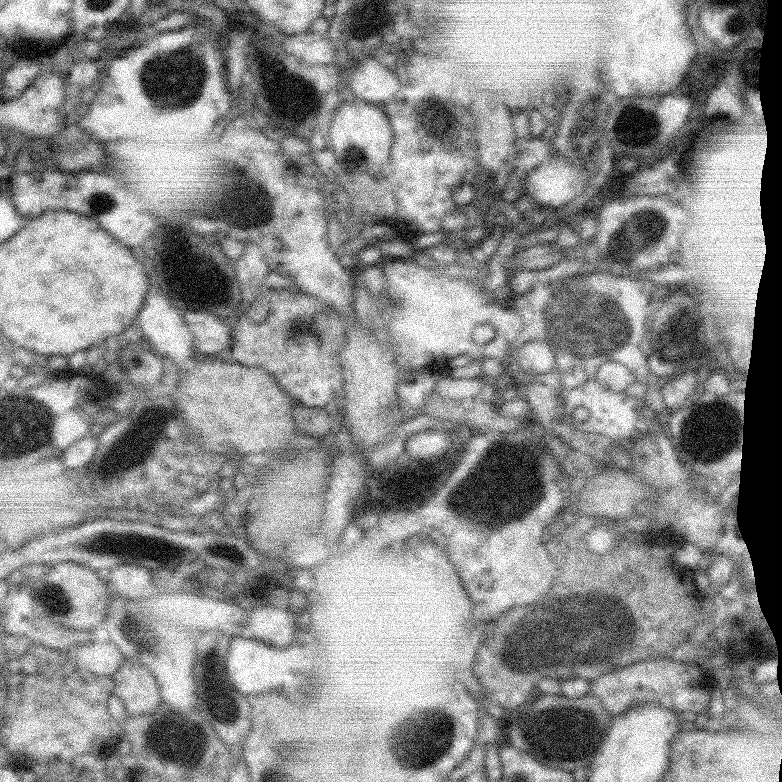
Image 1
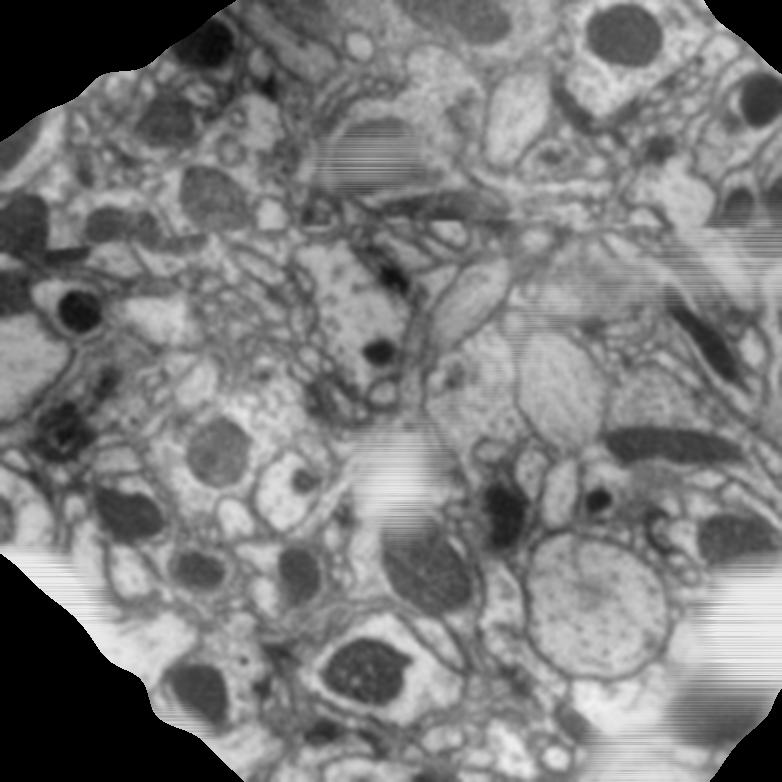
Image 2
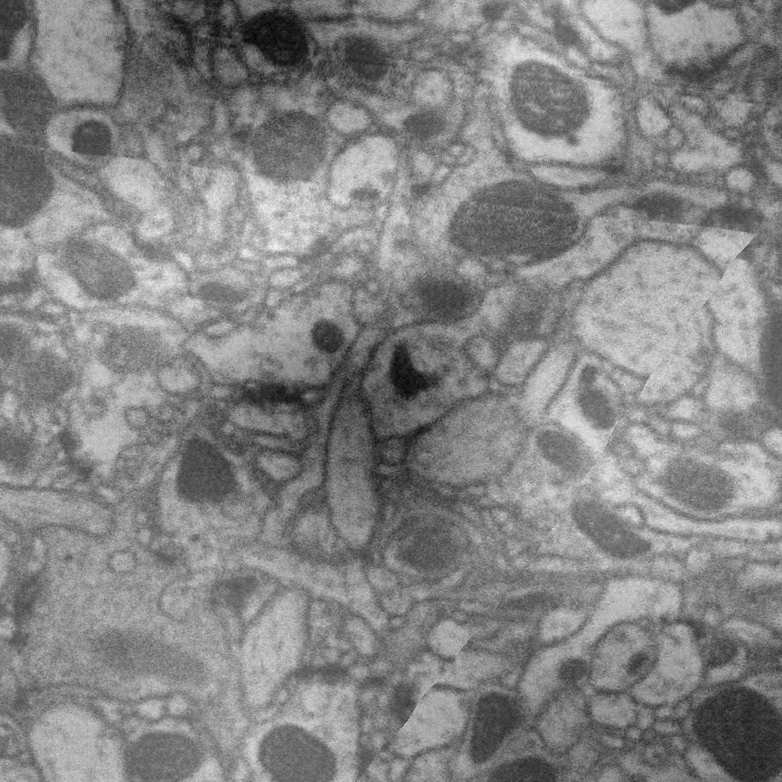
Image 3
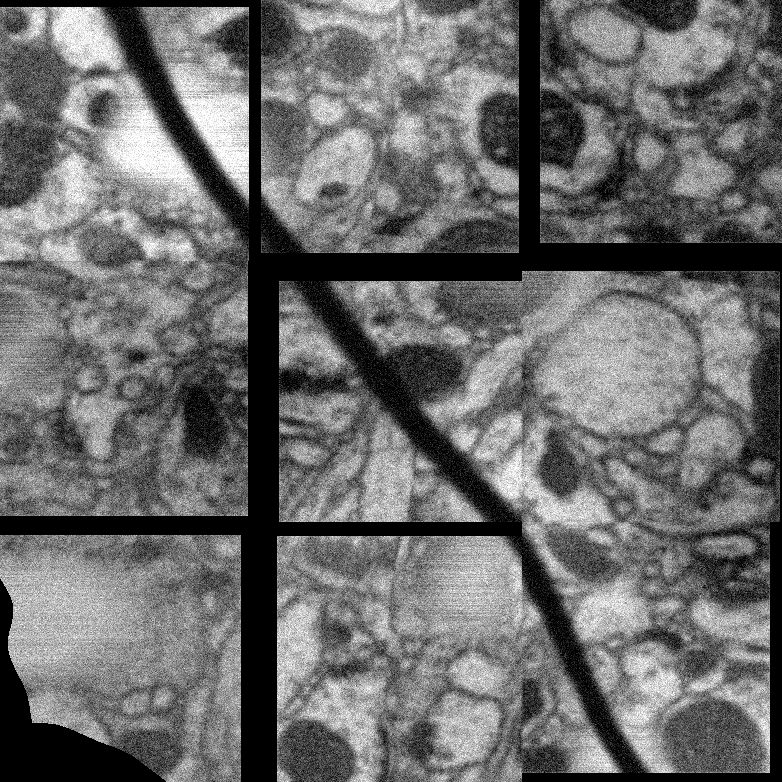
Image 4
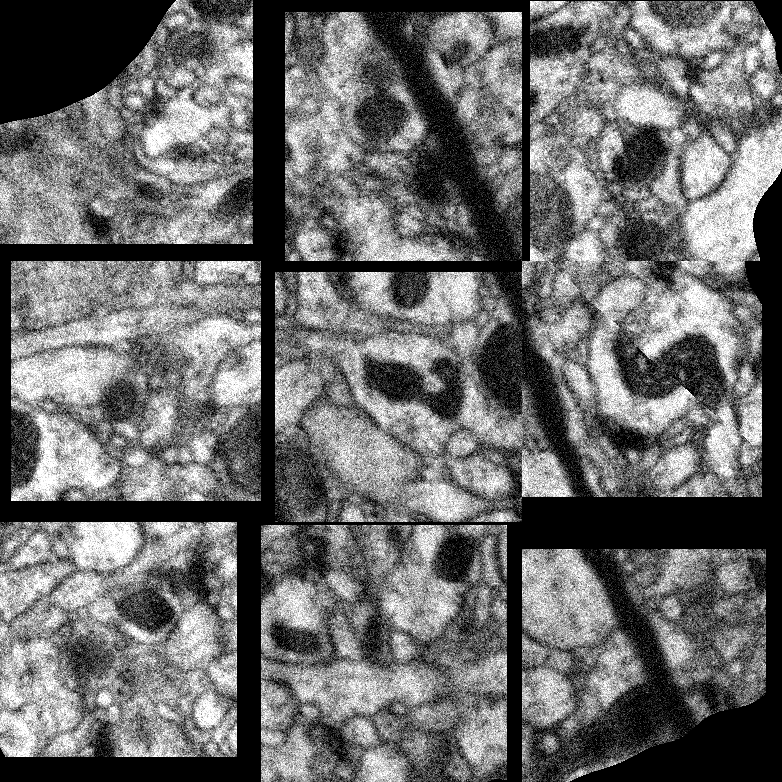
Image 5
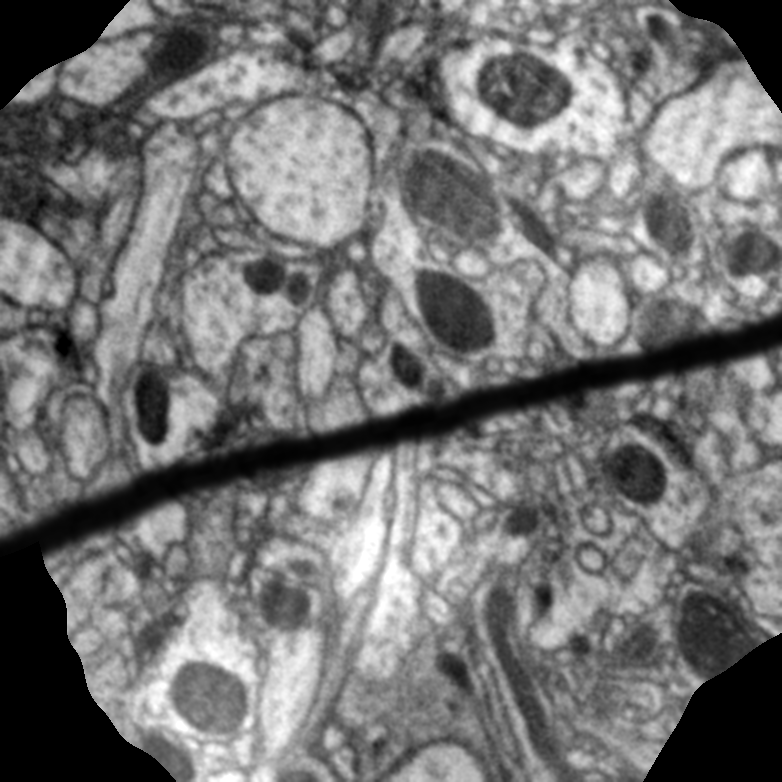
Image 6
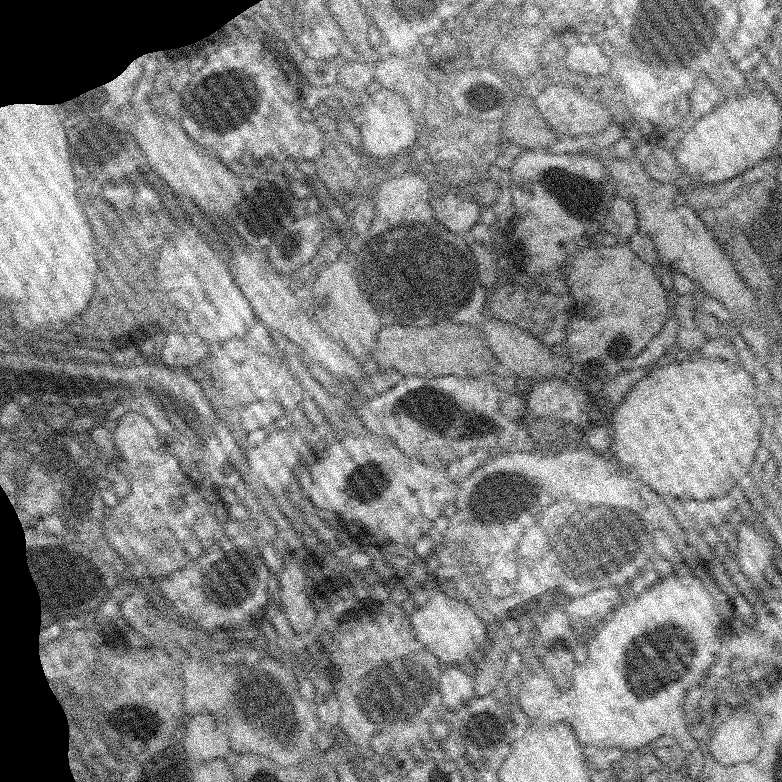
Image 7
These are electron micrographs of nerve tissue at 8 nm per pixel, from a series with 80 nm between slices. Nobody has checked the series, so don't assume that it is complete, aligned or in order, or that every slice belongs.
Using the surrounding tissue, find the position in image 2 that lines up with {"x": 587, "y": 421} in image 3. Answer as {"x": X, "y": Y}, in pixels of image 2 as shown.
{"x": 622, "y": 480}

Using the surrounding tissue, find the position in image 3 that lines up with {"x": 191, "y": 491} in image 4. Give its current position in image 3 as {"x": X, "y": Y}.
{"x": 195, "y": 520}

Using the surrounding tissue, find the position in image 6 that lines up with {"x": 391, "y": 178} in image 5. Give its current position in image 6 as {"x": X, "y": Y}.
{"x": 580, "y": 436}

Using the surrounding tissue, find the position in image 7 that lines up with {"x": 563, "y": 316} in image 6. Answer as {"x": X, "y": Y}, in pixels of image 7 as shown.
{"x": 455, "y": 595}

